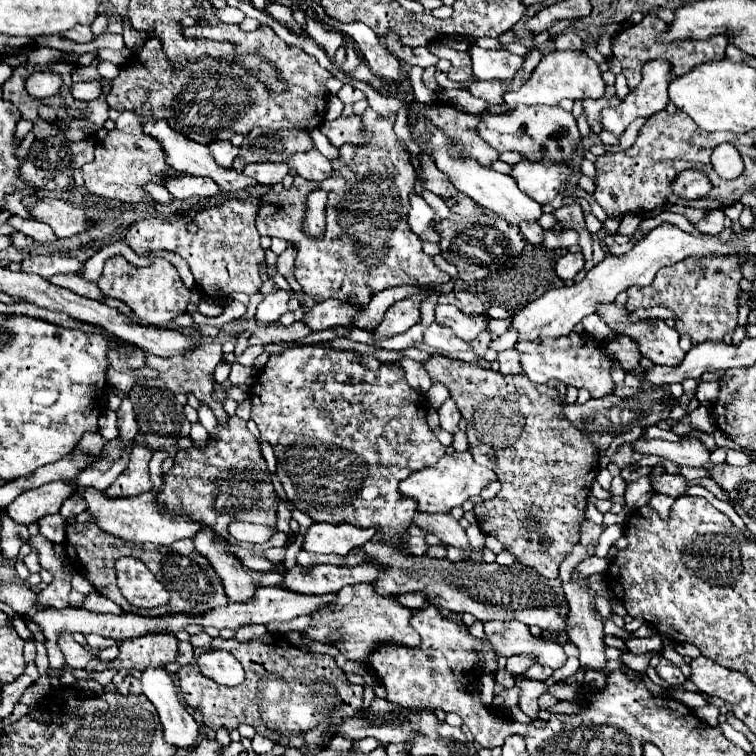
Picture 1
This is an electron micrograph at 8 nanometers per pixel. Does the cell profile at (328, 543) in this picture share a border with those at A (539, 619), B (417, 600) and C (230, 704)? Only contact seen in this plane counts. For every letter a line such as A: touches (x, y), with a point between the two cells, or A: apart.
A: touches (357, 547)
B: apart
C: apart

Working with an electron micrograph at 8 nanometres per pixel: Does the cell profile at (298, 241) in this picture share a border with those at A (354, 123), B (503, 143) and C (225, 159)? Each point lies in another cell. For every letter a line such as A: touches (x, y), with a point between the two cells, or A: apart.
A: touches (362, 134)
B: apart
C: apart

